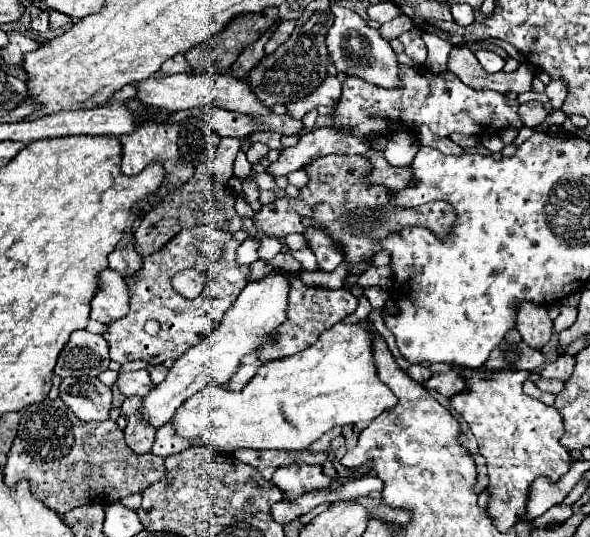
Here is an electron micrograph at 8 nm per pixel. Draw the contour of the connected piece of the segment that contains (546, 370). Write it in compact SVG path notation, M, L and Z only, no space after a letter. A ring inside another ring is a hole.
M561 355L561 357L557 357L557 361L545 365L539 373L541 373L541 377L557 377L563 381L571 375L571 371L573 371L573 357Z

